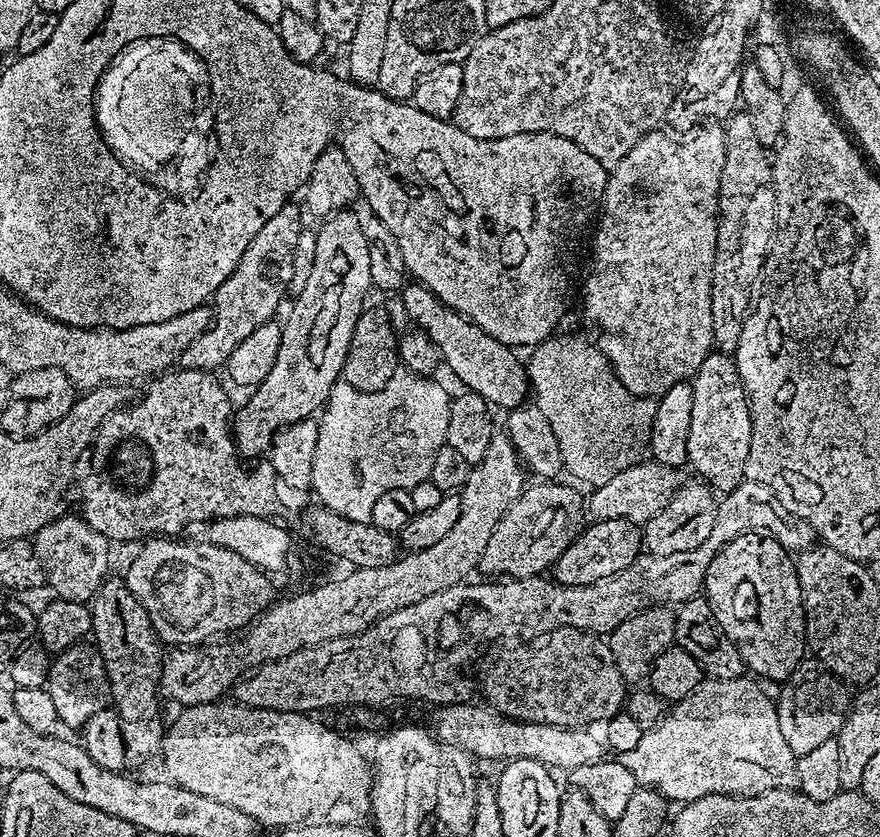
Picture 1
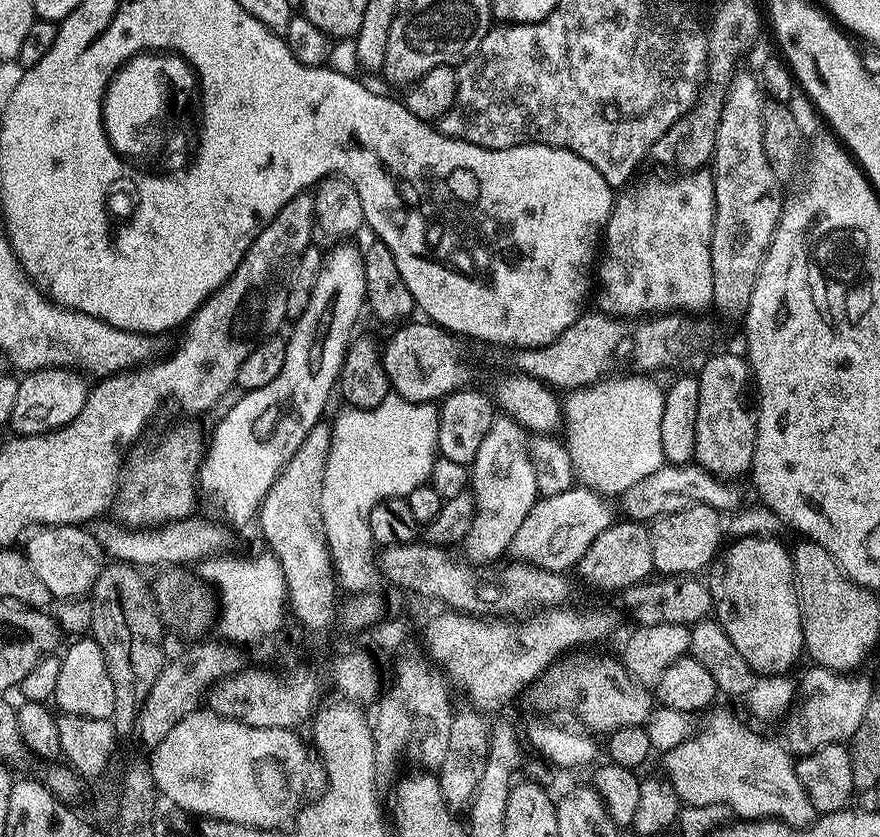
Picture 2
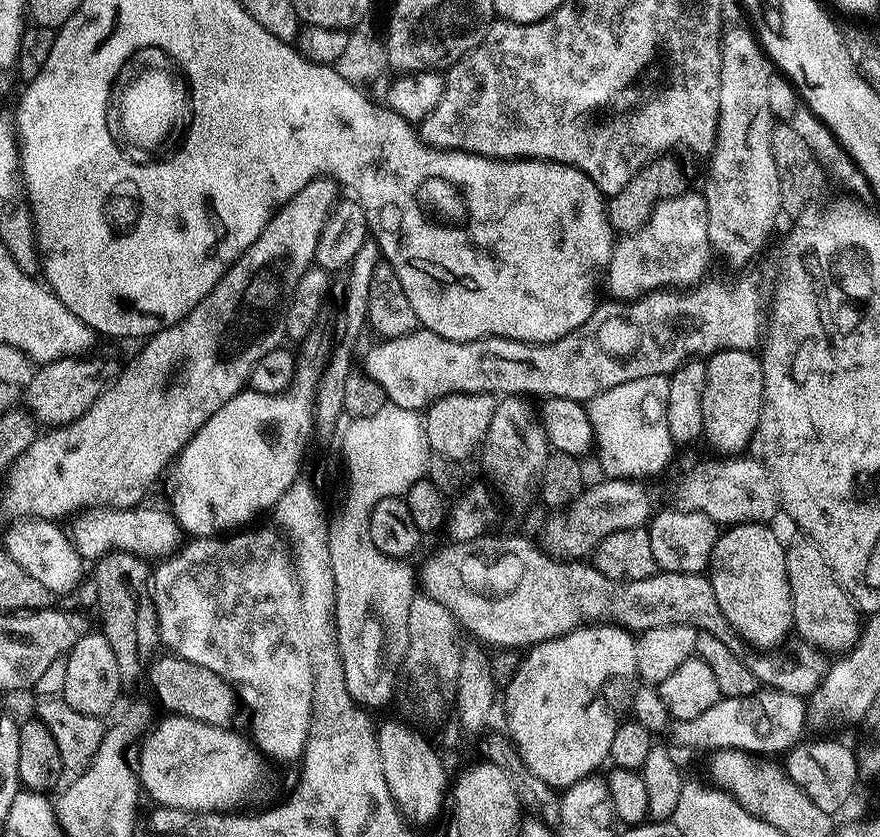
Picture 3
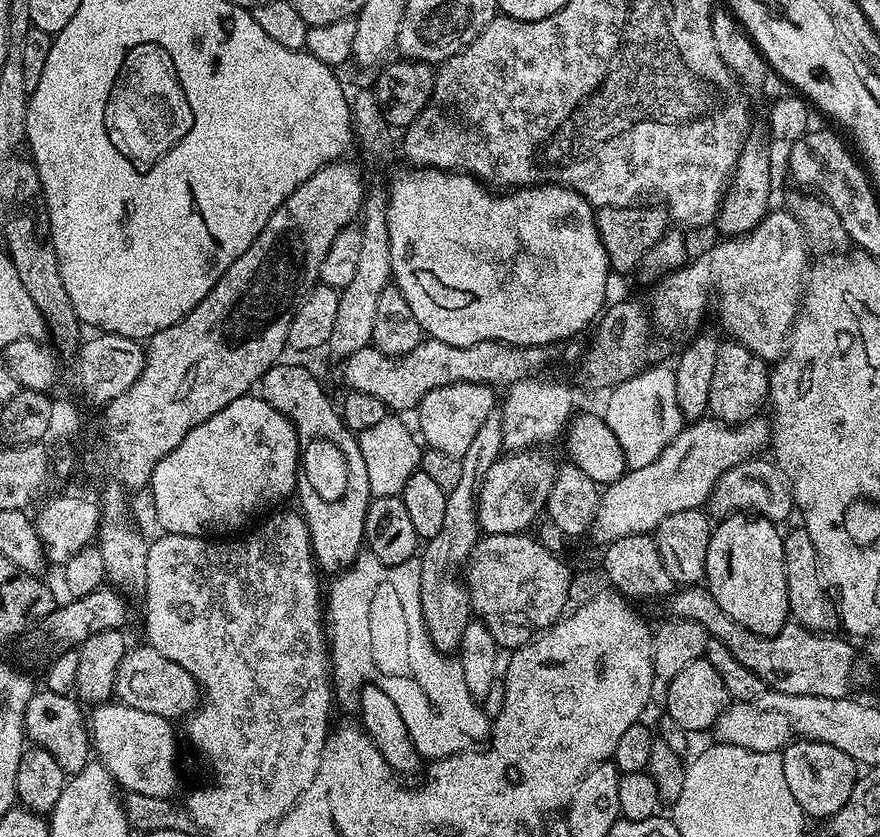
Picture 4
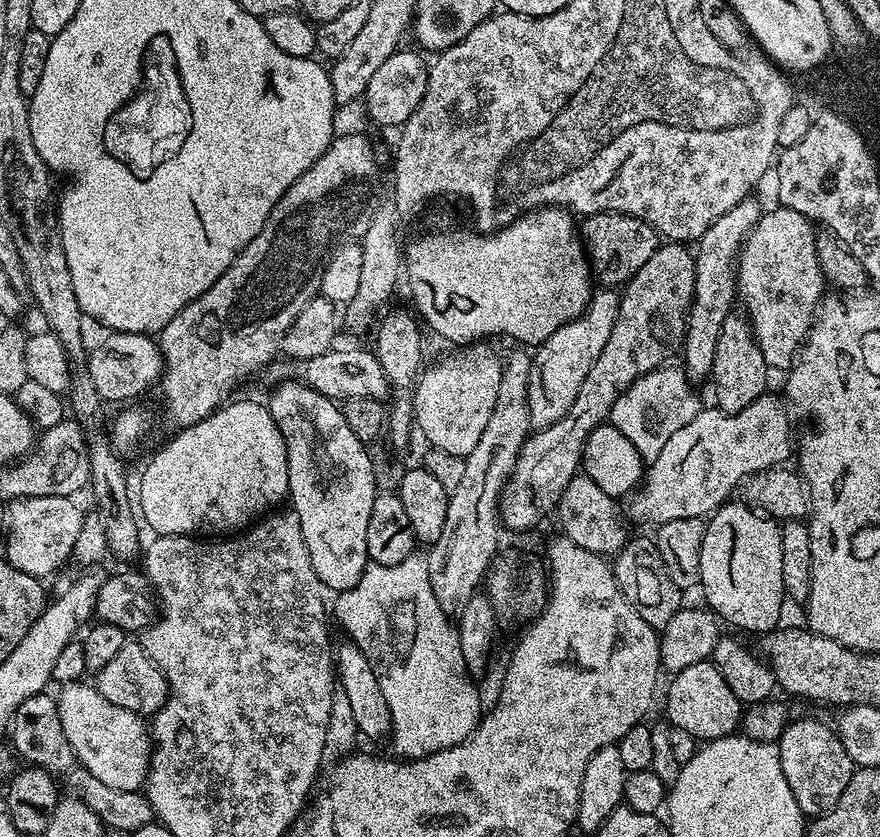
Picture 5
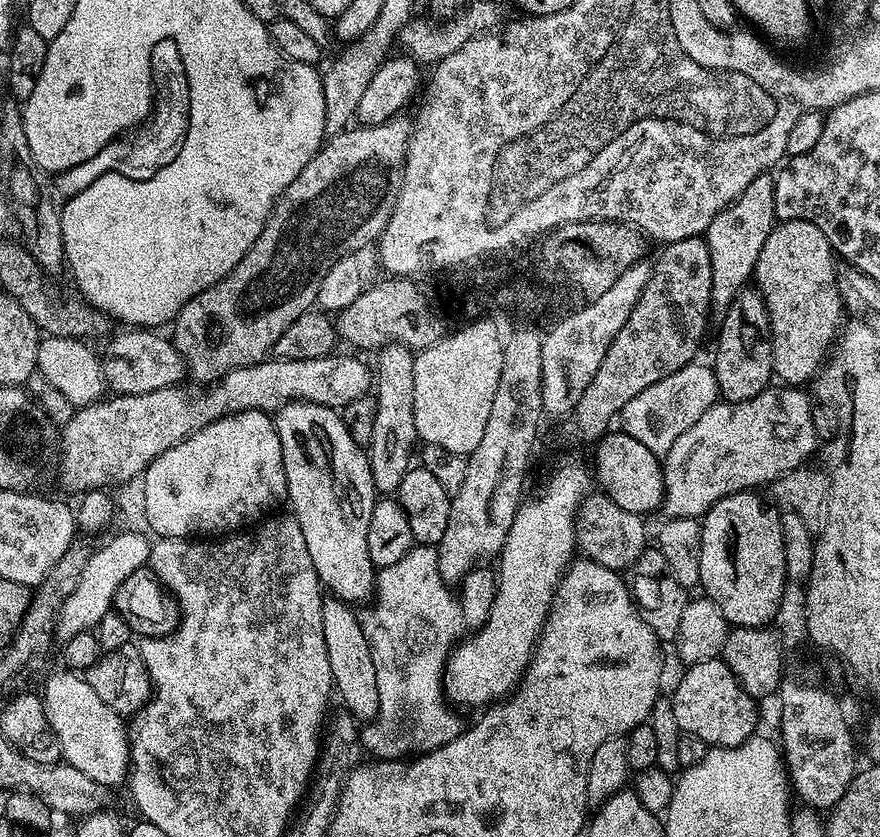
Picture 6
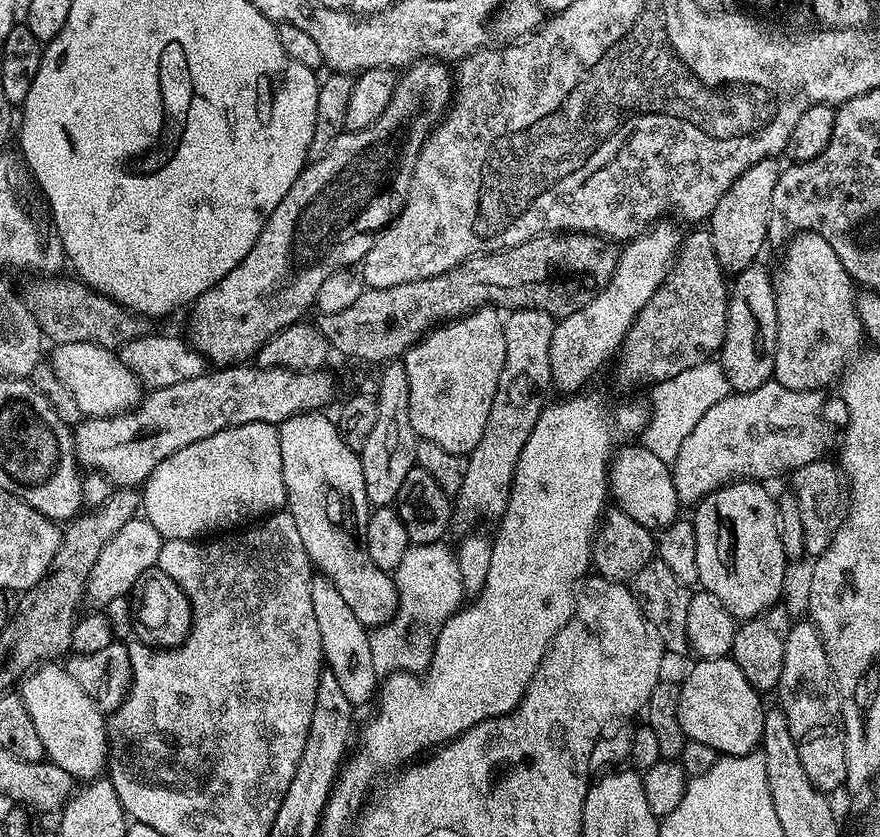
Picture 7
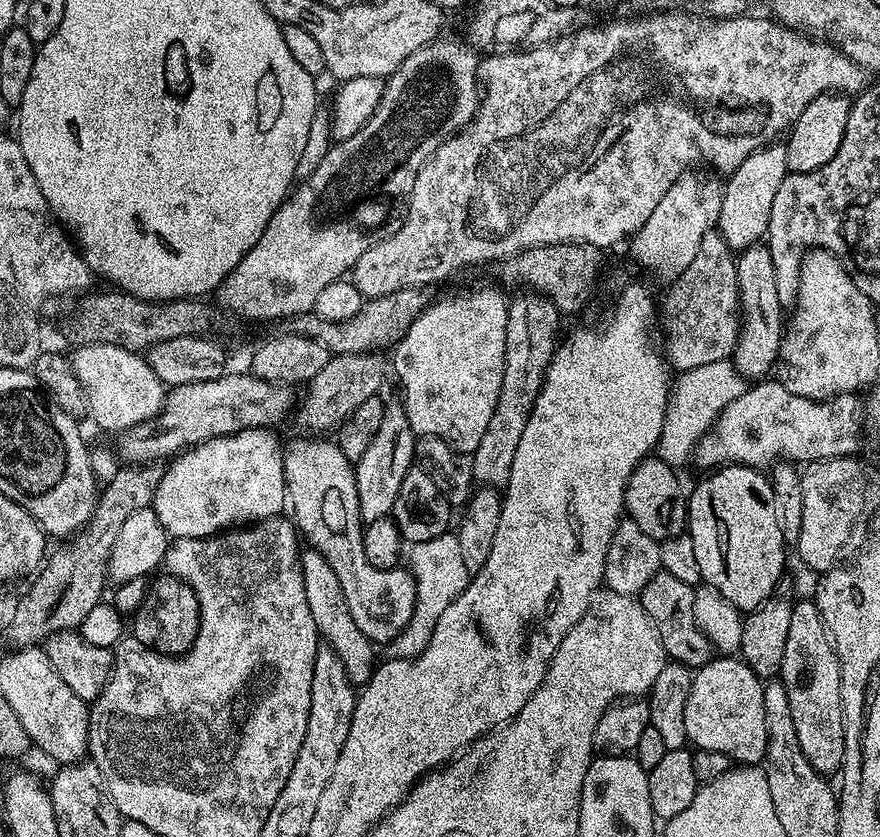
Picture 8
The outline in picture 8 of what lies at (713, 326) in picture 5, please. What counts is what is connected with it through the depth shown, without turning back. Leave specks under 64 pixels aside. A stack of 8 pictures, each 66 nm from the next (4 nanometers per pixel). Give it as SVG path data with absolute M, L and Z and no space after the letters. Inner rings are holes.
M773 142L767 148L759 148L742 166L738 166L727 177L722 191L722 210L716 217L715 227L720 237L733 250L743 250L751 244L761 243L768 235L770 226L770 209L774 206L774 194L778 194L778 186L788 177L786 147L783 143Z

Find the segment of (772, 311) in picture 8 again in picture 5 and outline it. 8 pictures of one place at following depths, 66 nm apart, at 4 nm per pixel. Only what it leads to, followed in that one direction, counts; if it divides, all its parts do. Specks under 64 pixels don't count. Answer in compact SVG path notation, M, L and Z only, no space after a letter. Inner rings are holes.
M730 314L726 322L722 322L722 334L718 334L718 350L714 350L714 366L710 377L716 383L715 403L723 412L746 410L750 402L769 391L768 375L770 369L766 358L762 358L762 350L752 332L752 325L747 315Z

